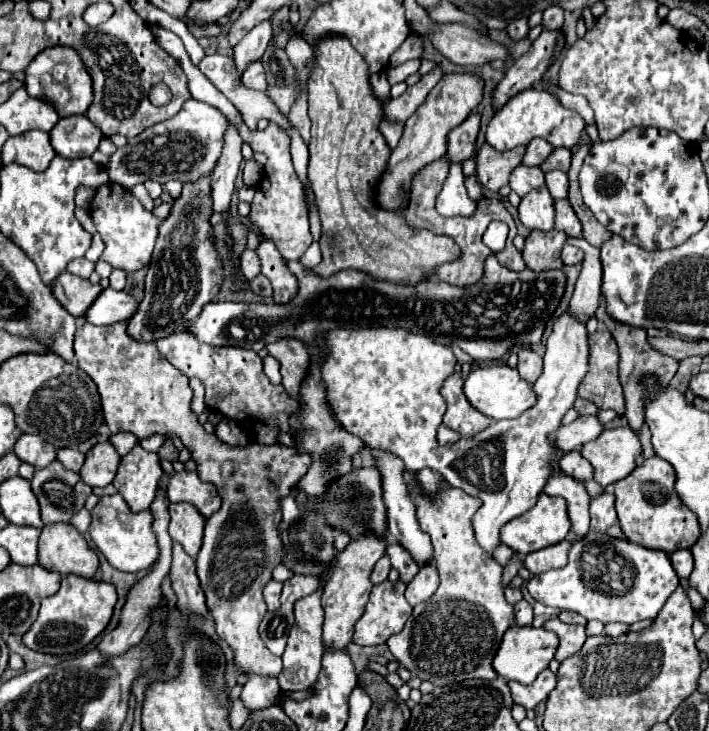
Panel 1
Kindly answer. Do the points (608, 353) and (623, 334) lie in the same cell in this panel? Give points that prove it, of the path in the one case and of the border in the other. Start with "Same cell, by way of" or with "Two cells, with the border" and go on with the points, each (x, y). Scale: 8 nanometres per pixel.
Two cells, with the border (602, 326), (605, 326), (612, 333), (612, 336), (614, 337), (616, 344), (618, 345), (619, 379), (623, 388), (626, 407), (624, 415)

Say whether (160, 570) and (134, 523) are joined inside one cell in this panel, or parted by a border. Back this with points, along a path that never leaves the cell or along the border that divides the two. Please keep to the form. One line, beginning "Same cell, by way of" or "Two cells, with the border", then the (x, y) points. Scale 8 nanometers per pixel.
Two cells, with the border (148, 571), (153, 568), (156, 560), (160, 557), (156, 533), (153, 531), (153, 514), (150, 512), (150, 509)

